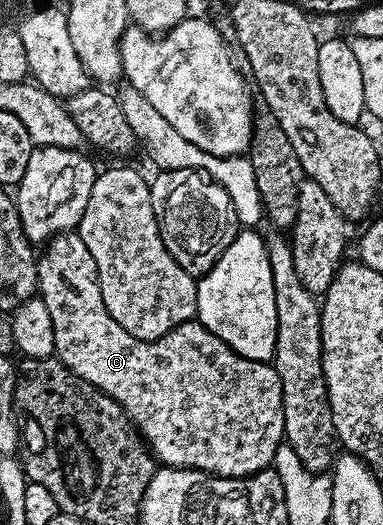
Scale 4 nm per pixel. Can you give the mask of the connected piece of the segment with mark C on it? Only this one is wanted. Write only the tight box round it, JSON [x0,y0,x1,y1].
[37,230,285,479]

